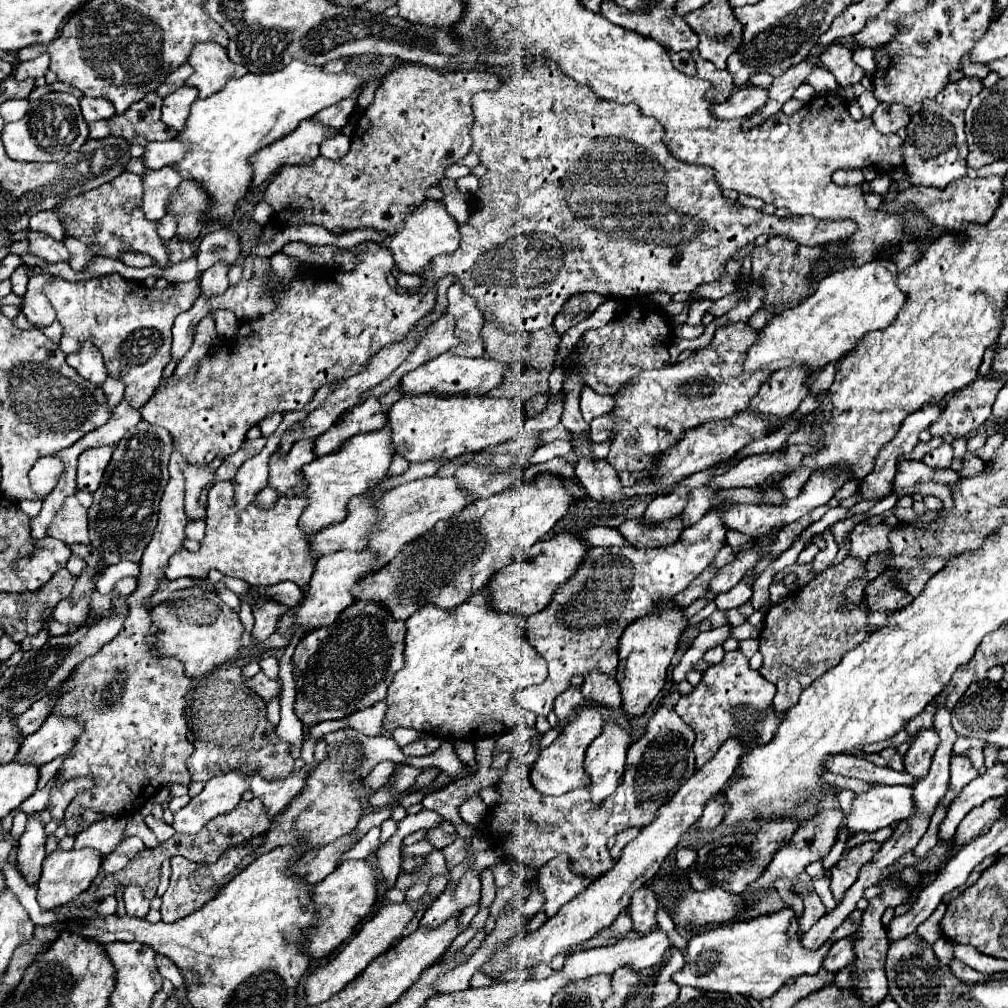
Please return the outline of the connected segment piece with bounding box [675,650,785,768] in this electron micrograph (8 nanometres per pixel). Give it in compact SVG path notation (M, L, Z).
M741 650L725 652L725 658L711 666L693 692L683 694L675 706L675 712L693 728L697 736L693 744L693 752L697 756L695 766L701 768L709 762L709 758L717 754L721 742L725 742L725 738L733 738L733 734L737 734L737 738L749 738L745 754L749 748L769 742L777 730L777 722L785 718L785 714L773 714L773 710L769 710L769 706L773 706L773 694L775 686L761 678L757 670L749 668L749 660Z

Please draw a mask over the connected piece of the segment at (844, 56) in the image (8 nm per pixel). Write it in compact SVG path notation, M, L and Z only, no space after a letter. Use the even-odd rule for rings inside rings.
M831 44L819 54L821 64L835 76L839 86L853 86L863 78L863 70L853 62L853 50L841 44Z

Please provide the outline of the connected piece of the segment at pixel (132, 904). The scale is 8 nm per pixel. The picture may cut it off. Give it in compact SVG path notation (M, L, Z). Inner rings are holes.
M139 886L125 888L123 902L125 902L125 908L127 908L127 914L129 916L145 918L147 912L149 912L149 900L145 900L145 896L143 896L143 892L141 892Z

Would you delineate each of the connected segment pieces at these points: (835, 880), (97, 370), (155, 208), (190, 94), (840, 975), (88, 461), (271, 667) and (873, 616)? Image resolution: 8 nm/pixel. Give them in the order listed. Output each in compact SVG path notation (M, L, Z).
M859 844L831 868L831 892L837 902L841 902L845 890L857 880L861 866L871 860L871 854L873 852L863 852L863 844Z
M85 342L85 346L77 354L69 354L67 364L73 366L85 380L93 382L95 386L103 386L107 378L107 370L105 370L101 352L95 346L91 346L89 342Z
M173 166L159 170L147 170L143 176L143 212L149 220L159 220L165 216L169 194L181 184L181 176Z
M181 86L173 94L165 96L163 98L163 114L161 114L163 122L179 132L185 126L185 120L189 116L189 108L195 98L197 98L197 90L189 88L189 86Z
M848 966L843 968L837 973L834 984L840 988L851 988L853 986L853 977L851 975L852 972Z
M101 446L101 448L91 448L85 450L79 456L79 468L77 468L77 490L91 492L97 490L101 484L103 472L111 460L113 446Z
M271 656L261 658L261 660L259 660L259 666L261 666L261 670L263 670L267 676L279 678L279 676L277 676L277 674L279 674L279 662L277 662L275 658L271 658Z
M879 574L873 582L869 582L865 586L865 596L863 596L863 604L867 606L867 628L877 630L889 616L893 610L901 610L905 608L909 602L913 602L913 598L909 594L905 594L905 590L901 590L899 586L891 586L893 576L887 574Z

